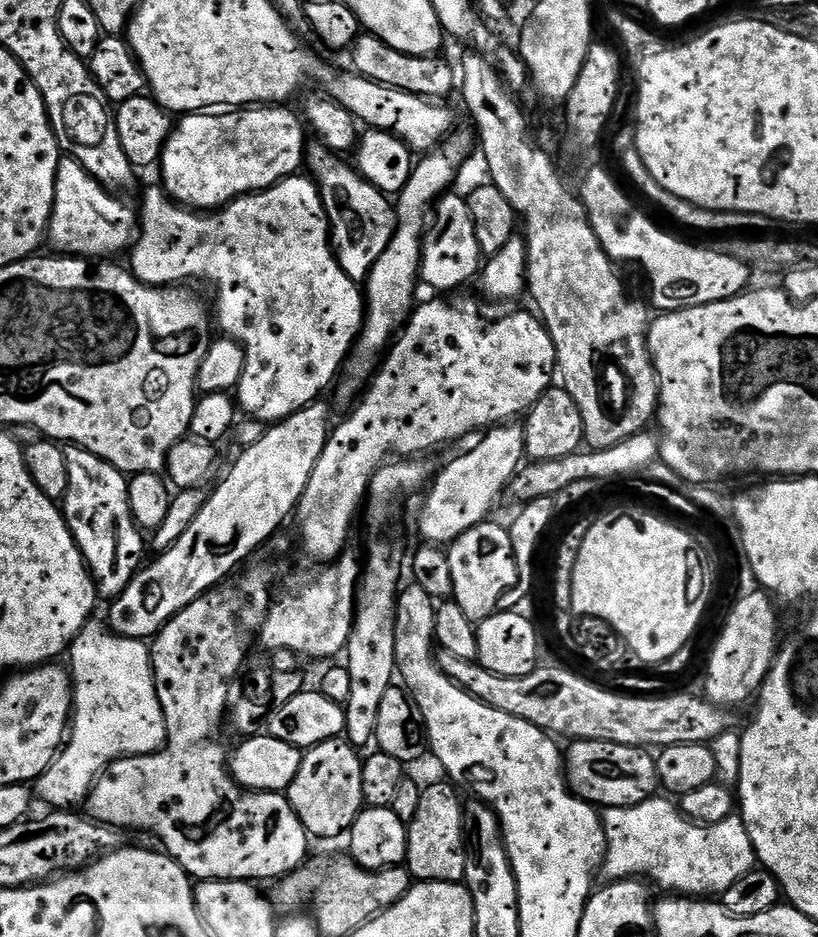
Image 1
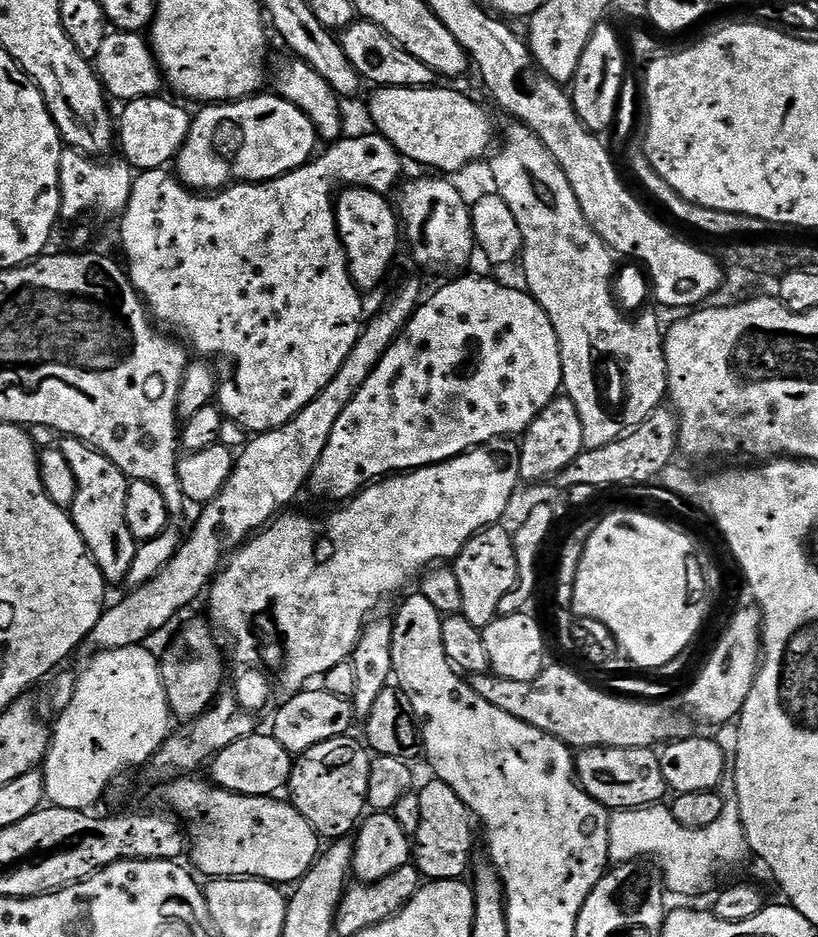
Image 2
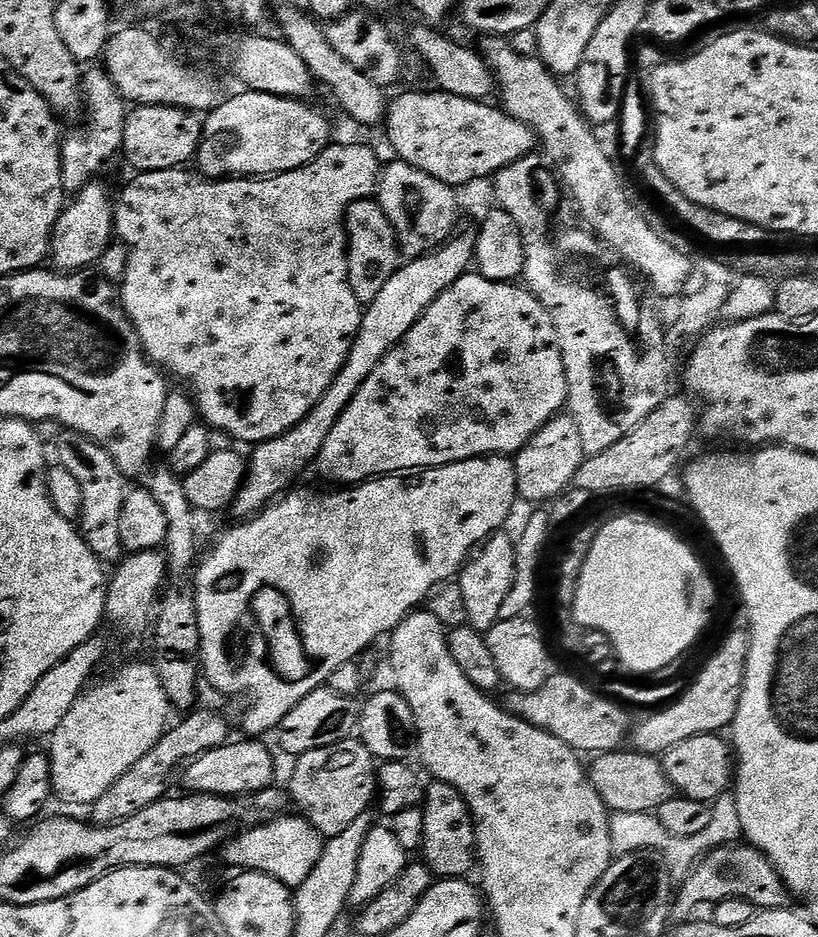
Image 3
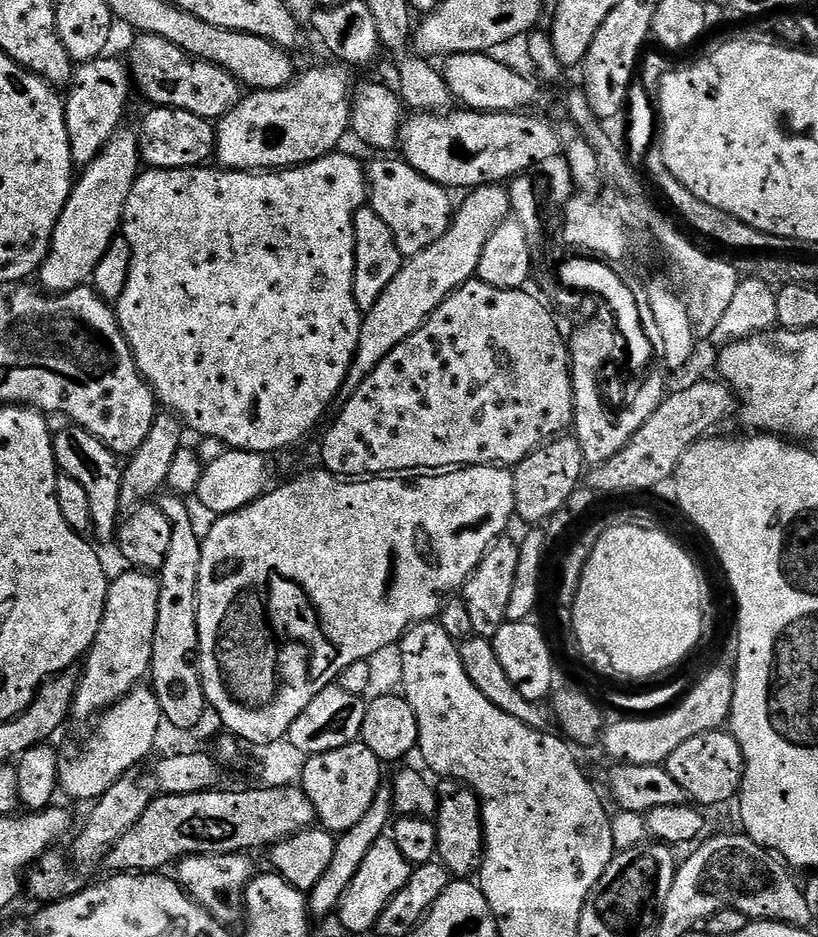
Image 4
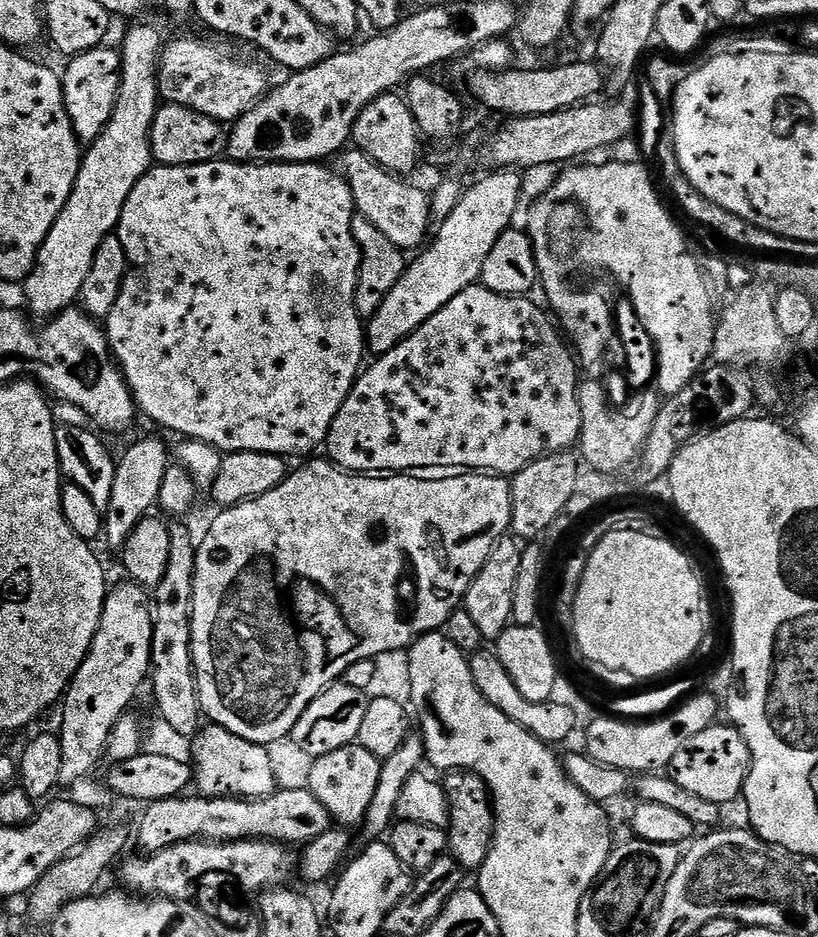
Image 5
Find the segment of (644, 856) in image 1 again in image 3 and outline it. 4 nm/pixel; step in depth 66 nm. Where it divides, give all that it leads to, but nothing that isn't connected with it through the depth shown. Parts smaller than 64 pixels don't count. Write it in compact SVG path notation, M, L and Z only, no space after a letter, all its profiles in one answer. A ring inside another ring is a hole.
M726 791L712 804L710 826L702 834L693 836L675 836L662 826L659 815L651 812L642 814L622 814L612 812L610 816L610 842L616 854L626 852L661 852L673 877L683 878L715 848L731 846L743 837L742 818L738 818L738 802L731 791Z

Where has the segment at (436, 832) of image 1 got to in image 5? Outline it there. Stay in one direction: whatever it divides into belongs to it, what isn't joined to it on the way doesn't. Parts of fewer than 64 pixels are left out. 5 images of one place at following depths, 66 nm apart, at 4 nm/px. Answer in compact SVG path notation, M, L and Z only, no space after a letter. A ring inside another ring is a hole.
M452 770L443 777L444 793L448 798L448 852L465 870L479 870L492 849L492 836L496 832L496 814L492 811L492 798L486 782L473 772Z

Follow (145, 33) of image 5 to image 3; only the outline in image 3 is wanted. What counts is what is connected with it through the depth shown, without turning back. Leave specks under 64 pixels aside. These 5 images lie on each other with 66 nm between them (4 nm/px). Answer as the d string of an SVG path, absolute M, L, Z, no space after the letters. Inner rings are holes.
M93 182L71 197L52 232L50 260L59 271L78 272L99 265L102 254L114 240L114 196L100 182Z

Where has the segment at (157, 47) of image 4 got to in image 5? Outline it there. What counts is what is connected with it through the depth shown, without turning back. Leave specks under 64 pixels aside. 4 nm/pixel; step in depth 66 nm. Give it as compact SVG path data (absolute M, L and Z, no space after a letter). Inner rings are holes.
M184 36L181 40L172 40L163 45L156 69L156 85L160 87L161 101L186 106L198 114L206 114L206 118L214 118L219 124L231 125L249 112L270 91L268 76L256 64L235 56L224 44L211 44L208 40L195 40L192 36Z

